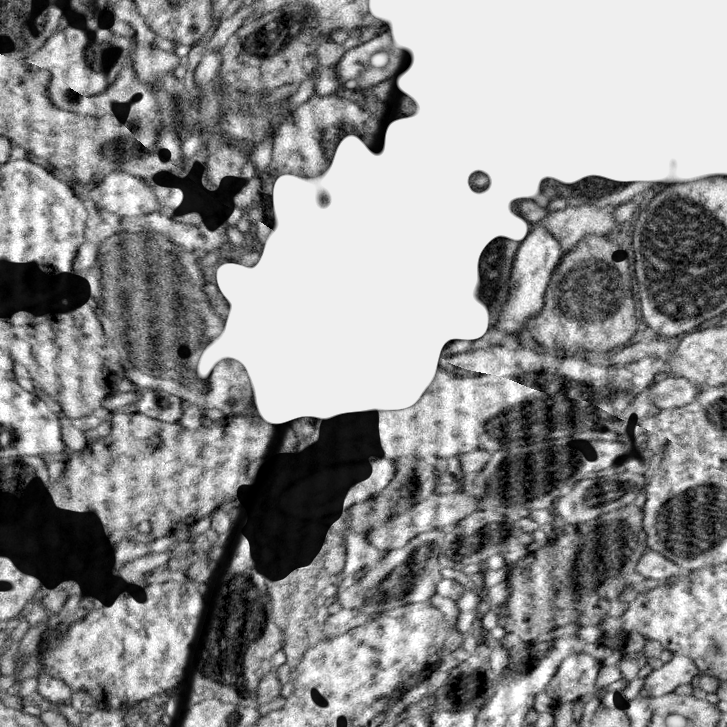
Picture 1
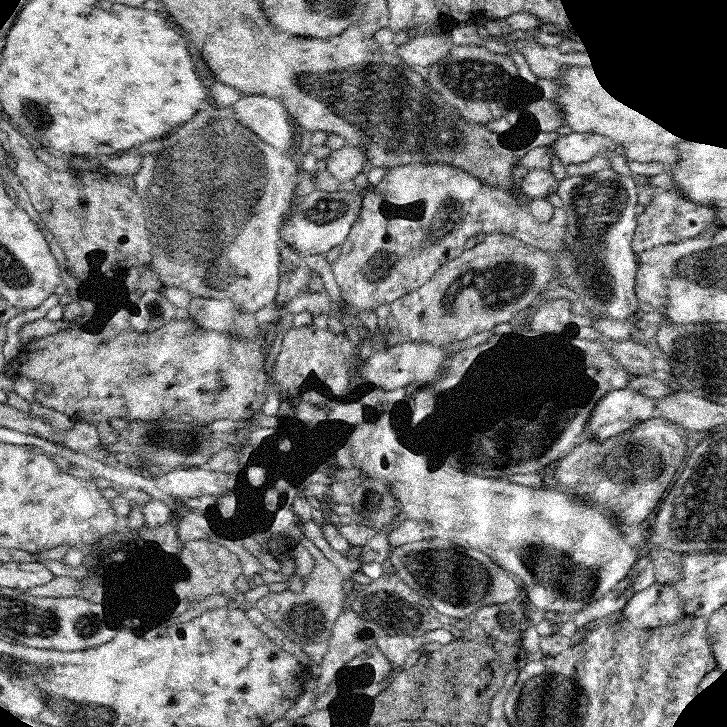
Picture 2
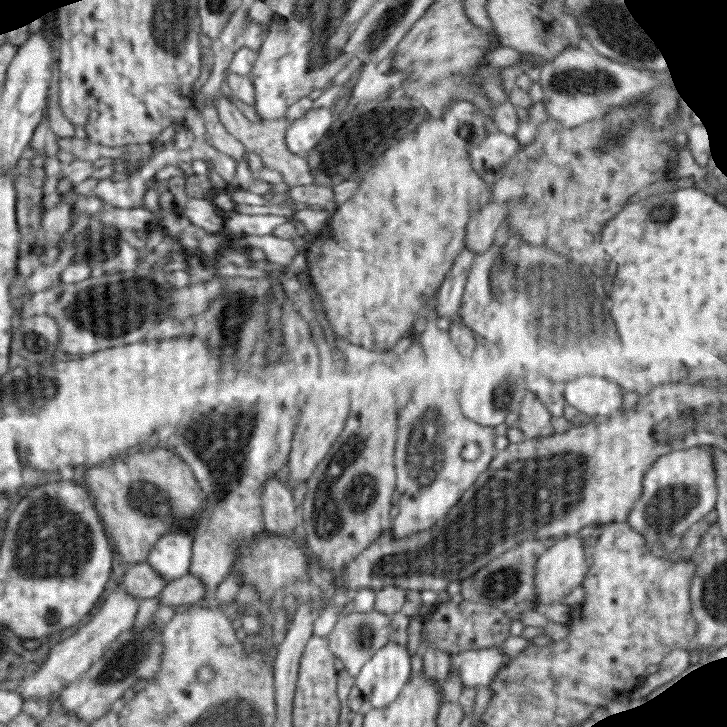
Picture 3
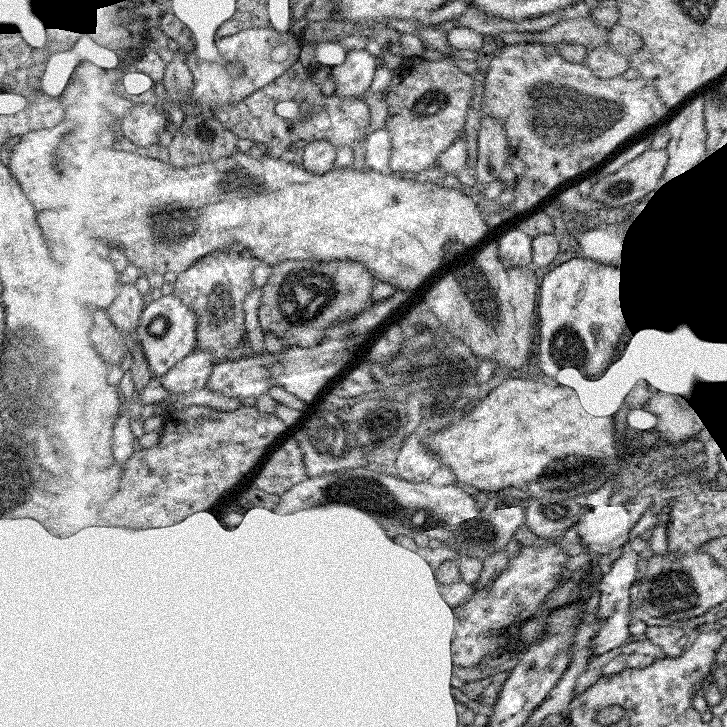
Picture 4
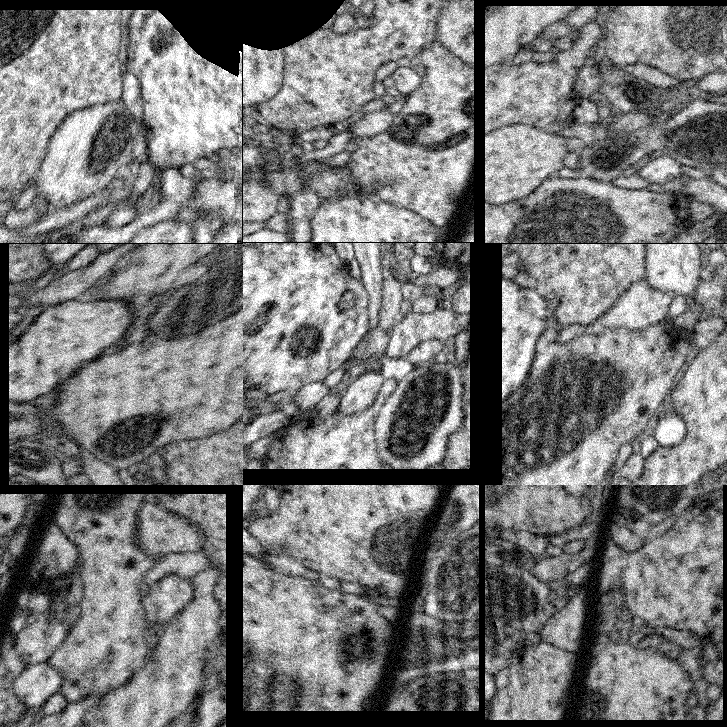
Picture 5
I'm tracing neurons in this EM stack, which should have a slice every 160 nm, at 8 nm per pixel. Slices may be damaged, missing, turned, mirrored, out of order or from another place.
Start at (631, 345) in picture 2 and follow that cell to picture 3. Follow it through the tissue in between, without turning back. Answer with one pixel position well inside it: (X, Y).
(186, 591)

